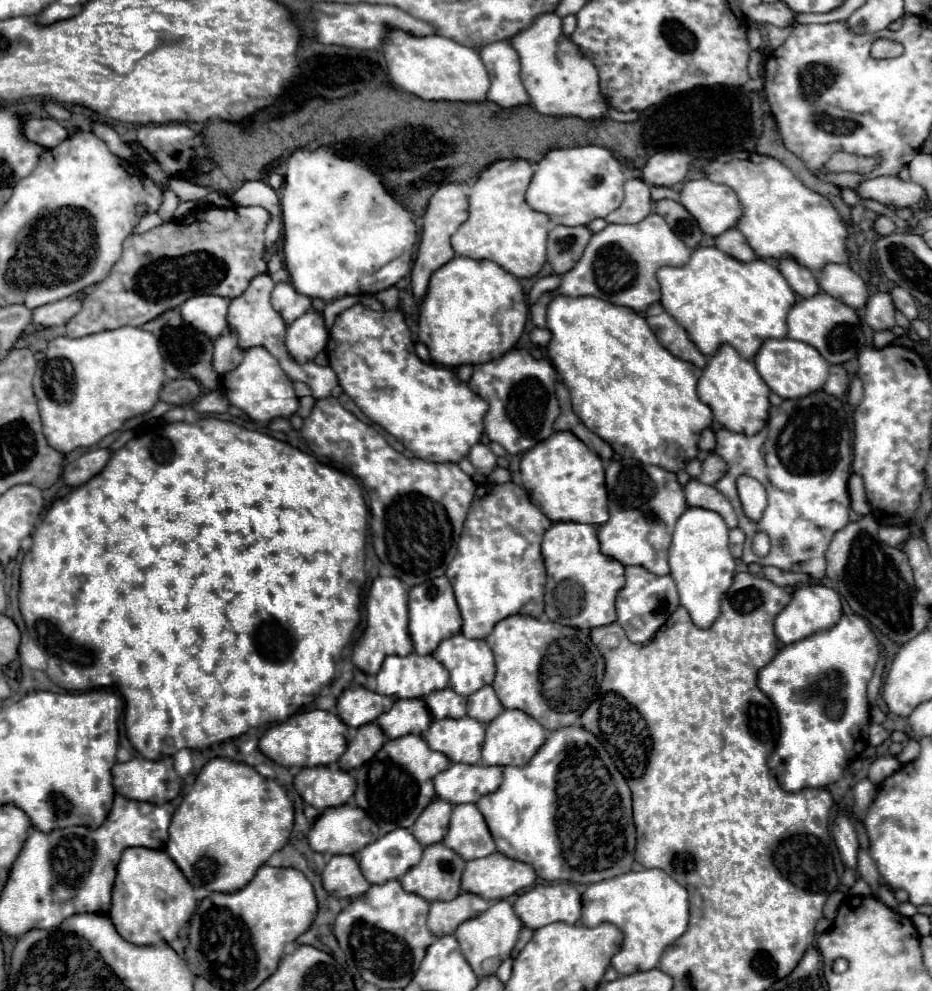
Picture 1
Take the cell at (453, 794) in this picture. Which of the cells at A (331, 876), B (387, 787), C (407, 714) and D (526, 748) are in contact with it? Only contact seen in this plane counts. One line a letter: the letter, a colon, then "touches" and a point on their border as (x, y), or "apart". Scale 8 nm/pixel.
A: apart
B: touches (435, 775)
C: apart
D: touches (491, 764)

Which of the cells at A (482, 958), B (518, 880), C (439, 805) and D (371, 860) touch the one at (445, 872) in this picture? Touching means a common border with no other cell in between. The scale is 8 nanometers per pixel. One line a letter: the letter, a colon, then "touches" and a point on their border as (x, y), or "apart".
A: apart
B: touches (461, 876)
C: touches (432, 843)
D: touches (414, 865)

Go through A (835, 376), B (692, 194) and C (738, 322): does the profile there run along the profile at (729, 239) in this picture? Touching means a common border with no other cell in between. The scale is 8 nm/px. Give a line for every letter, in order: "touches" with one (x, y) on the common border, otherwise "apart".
A: apart
B: touches (725, 231)
C: touches (733, 256)

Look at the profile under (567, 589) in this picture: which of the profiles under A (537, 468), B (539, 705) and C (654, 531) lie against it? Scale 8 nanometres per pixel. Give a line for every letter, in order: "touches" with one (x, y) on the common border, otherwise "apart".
A: touches (576, 521)
B: touches (566, 625)
C: touches (604, 553)

